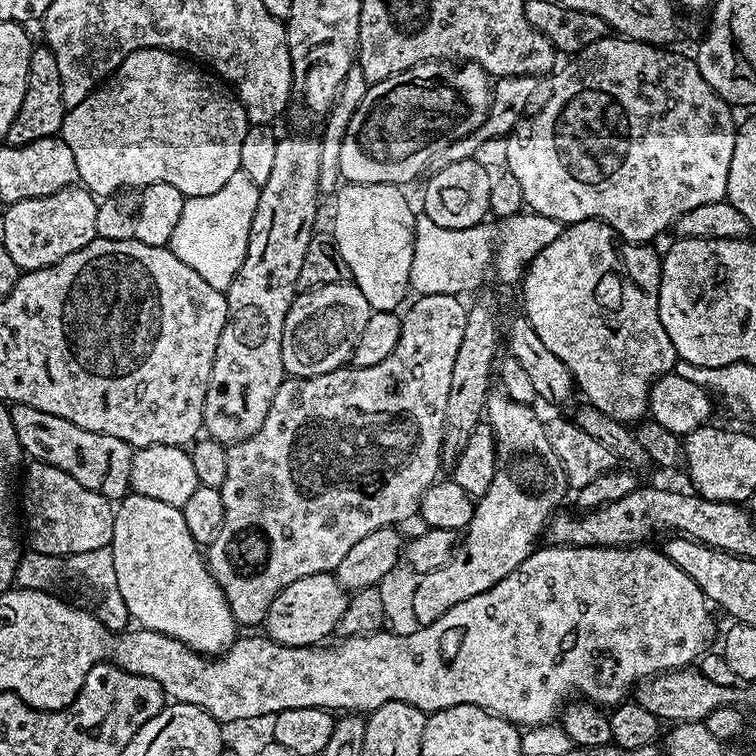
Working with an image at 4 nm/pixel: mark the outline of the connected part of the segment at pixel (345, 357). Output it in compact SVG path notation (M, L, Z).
M351 282L323 284L301 291L286 314L286 326L282 326L282 366L285 373L289 377L317 376L345 367L352 355L352 346L362 334L366 322L370 322L372 313L370 302L366 302L362 290L358 290L358 286Z

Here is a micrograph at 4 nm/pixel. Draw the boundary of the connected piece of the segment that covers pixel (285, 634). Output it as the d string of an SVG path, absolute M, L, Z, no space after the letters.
M319 572L306 578L298 578L298 582L290 582L290 586L283 588L274 598L274 602L270 602L264 616L263 631L269 640L286 646L310 648L319 645L329 639L328 635L335 633L349 597L349 593L331 572Z

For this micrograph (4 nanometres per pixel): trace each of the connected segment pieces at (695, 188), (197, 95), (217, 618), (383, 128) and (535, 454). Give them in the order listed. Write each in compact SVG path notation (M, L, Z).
M609 34L603 40L586 46L586 50L575 53L569 59L572 61L551 77L552 89L549 90L544 105L536 113L525 115L516 129L506 137L506 171L518 178L519 184L522 185L525 205L537 216L554 218L562 226L577 224L583 220L602 220L626 242L648 244L659 232L664 232L667 228L669 231L676 220L682 214L686 214L686 210L694 210L694 206L706 206L706 202L718 202L727 197L731 152L738 131L737 121L734 122L732 114L733 109L709 86L706 78L702 78L691 55L683 56L680 52L667 52L668 50L667 47L646 44L642 40L630 40Z
M143 48L126 57L116 67L116 71L104 81L103 85L95 92L91 92L82 102L78 102L78 106L65 111L59 135L66 142L66 146L70 146L70 151L74 153L74 163L78 166L80 175L79 183L97 198L123 193L123 188L143 190L148 185L158 182L166 182L170 186L175 186L187 198L214 194L214 190L222 190L222 186L226 186L226 182L230 182L230 178L234 178L234 174L240 171L242 141L246 138L249 127L248 115L242 102L225 81L217 78L211 71L205 70L199 63L185 58L181 53L168 52L164 48Z
M132 492L124 497L122 506L116 508L111 548L118 591L122 594L129 617L140 621L141 629L172 636L187 648L211 657L225 652L238 638L238 625L230 606L218 582L212 577L201 545L190 538L181 509L169 506L167 502L158 502L158 498L146 498Z
M427 60L382 82L369 84L368 92L354 112L354 118L350 118L346 138L342 138L342 154L338 154L341 181L349 184L408 186L424 167L427 169L431 165L438 150L450 146L484 124L492 90L488 73L483 72L477 64L450 60Z
M503 394L489 395L486 423L492 427L496 439L494 478L486 494L475 501L472 521L463 529L462 539L452 557L445 565L419 577L414 593L414 617L420 626L442 618L450 606L458 606L458 602L466 602L466 598L474 598L474 594L482 594L490 590L490 586L502 582L506 574L513 572L534 551L536 535L545 531L550 517L561 507L559 504L563 502L564 495L569 495L568 479L562 470L562 462L558 462L558 454L554 454L554 446L550 446L550 438L546 438L545 421L536 417L536 410L527 404L514 402Z

